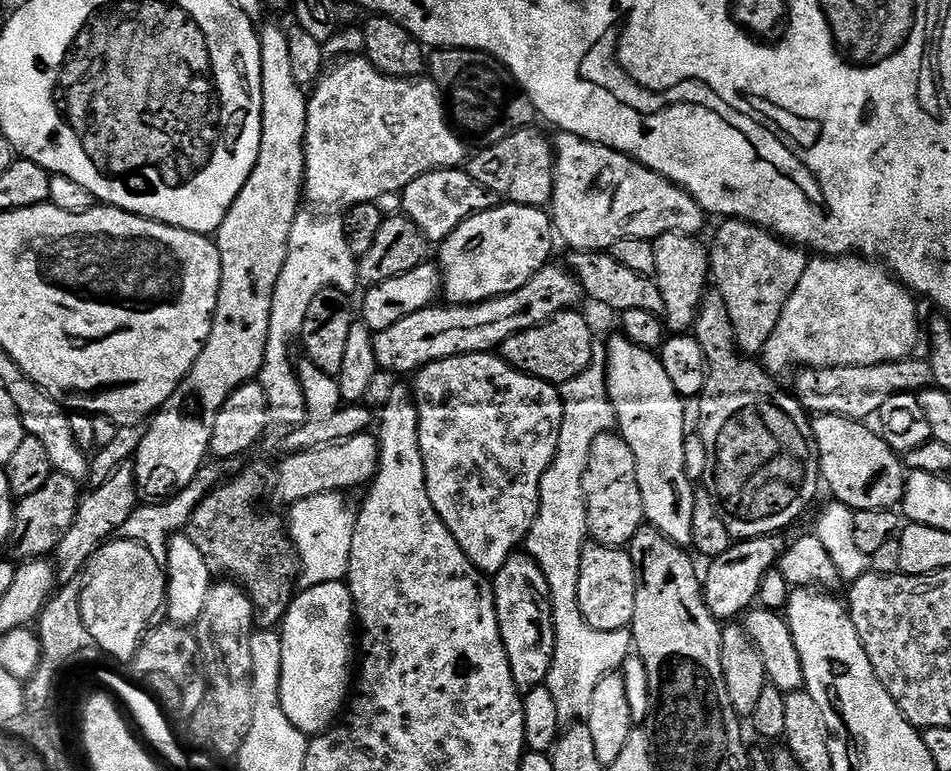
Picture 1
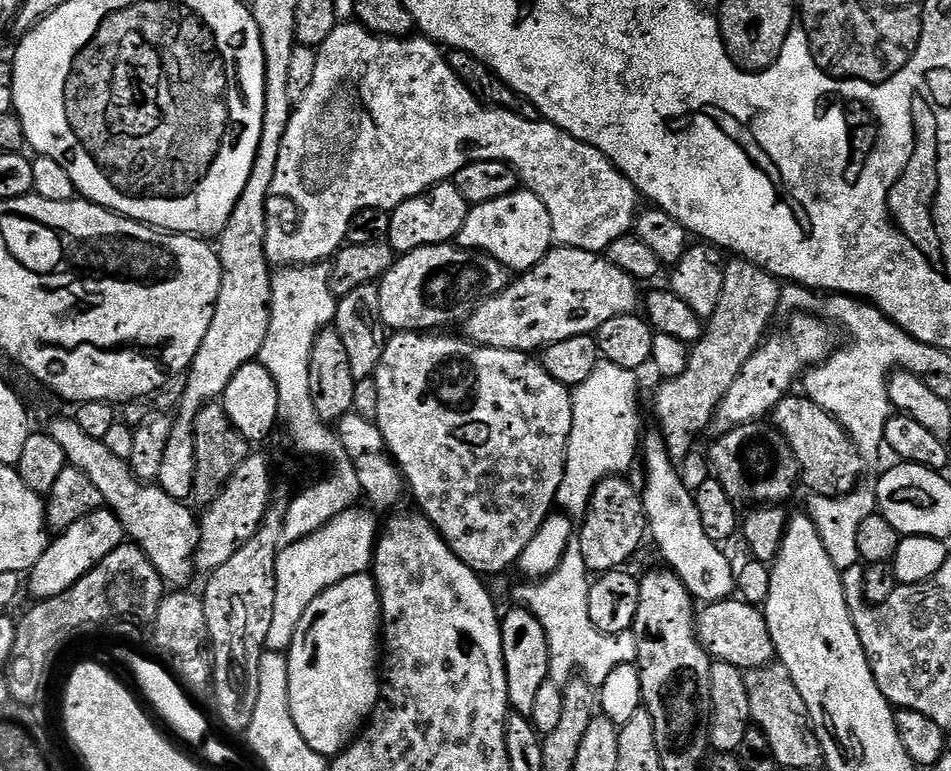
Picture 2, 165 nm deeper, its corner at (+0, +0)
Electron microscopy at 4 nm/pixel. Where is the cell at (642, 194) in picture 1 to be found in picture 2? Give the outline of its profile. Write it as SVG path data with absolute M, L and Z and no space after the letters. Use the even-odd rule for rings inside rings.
M340 22L330 34L330 38L326 38L326 42L320 44L315 56L316 65L312 68L312 77L309 78L308 84L306 83L304 97L293 107L292 117L286 126L286 134L282 134L282 146L278 150L278 166L274 170L274 182L268 198L268 225L264 239L264 249L268 255L269 265L307 266L335 257L348 239L350 218L354 218L354 214L367 208L394 209L402 202L422 194L427 188L434 187L435 184L451 181L458 174L458 170L462 170L467 164L472 164L475 160L500 160L503 164L509 164L513 168L517 177L522 181L523 187L527 191L533 192L542 202L542 206L546 206L552 223L552 234L557 245L565 248L581 248L587 252L603 253L618 238L629 235L633 231L638 215L636 187L598 149L574 138L556 124L550 124L543 118L527 120L526 117L519 116L519 111L516 110L499 106L485 106L478 99L476 93L470 91L456 77L455 70L448 65L441 45L423 35L416 34L411 38L376 36L373 32L364 29L361 24Z

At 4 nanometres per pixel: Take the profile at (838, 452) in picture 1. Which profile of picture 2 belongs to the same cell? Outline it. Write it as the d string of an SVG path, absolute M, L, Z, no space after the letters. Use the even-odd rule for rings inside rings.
M789 394L772 409L770 420L796 456L803 487L817 492L817 497L847 496L861 483L860 475L866 467L864 457L856 448L855 442L848 437L847 430L813 400L800 394Z

